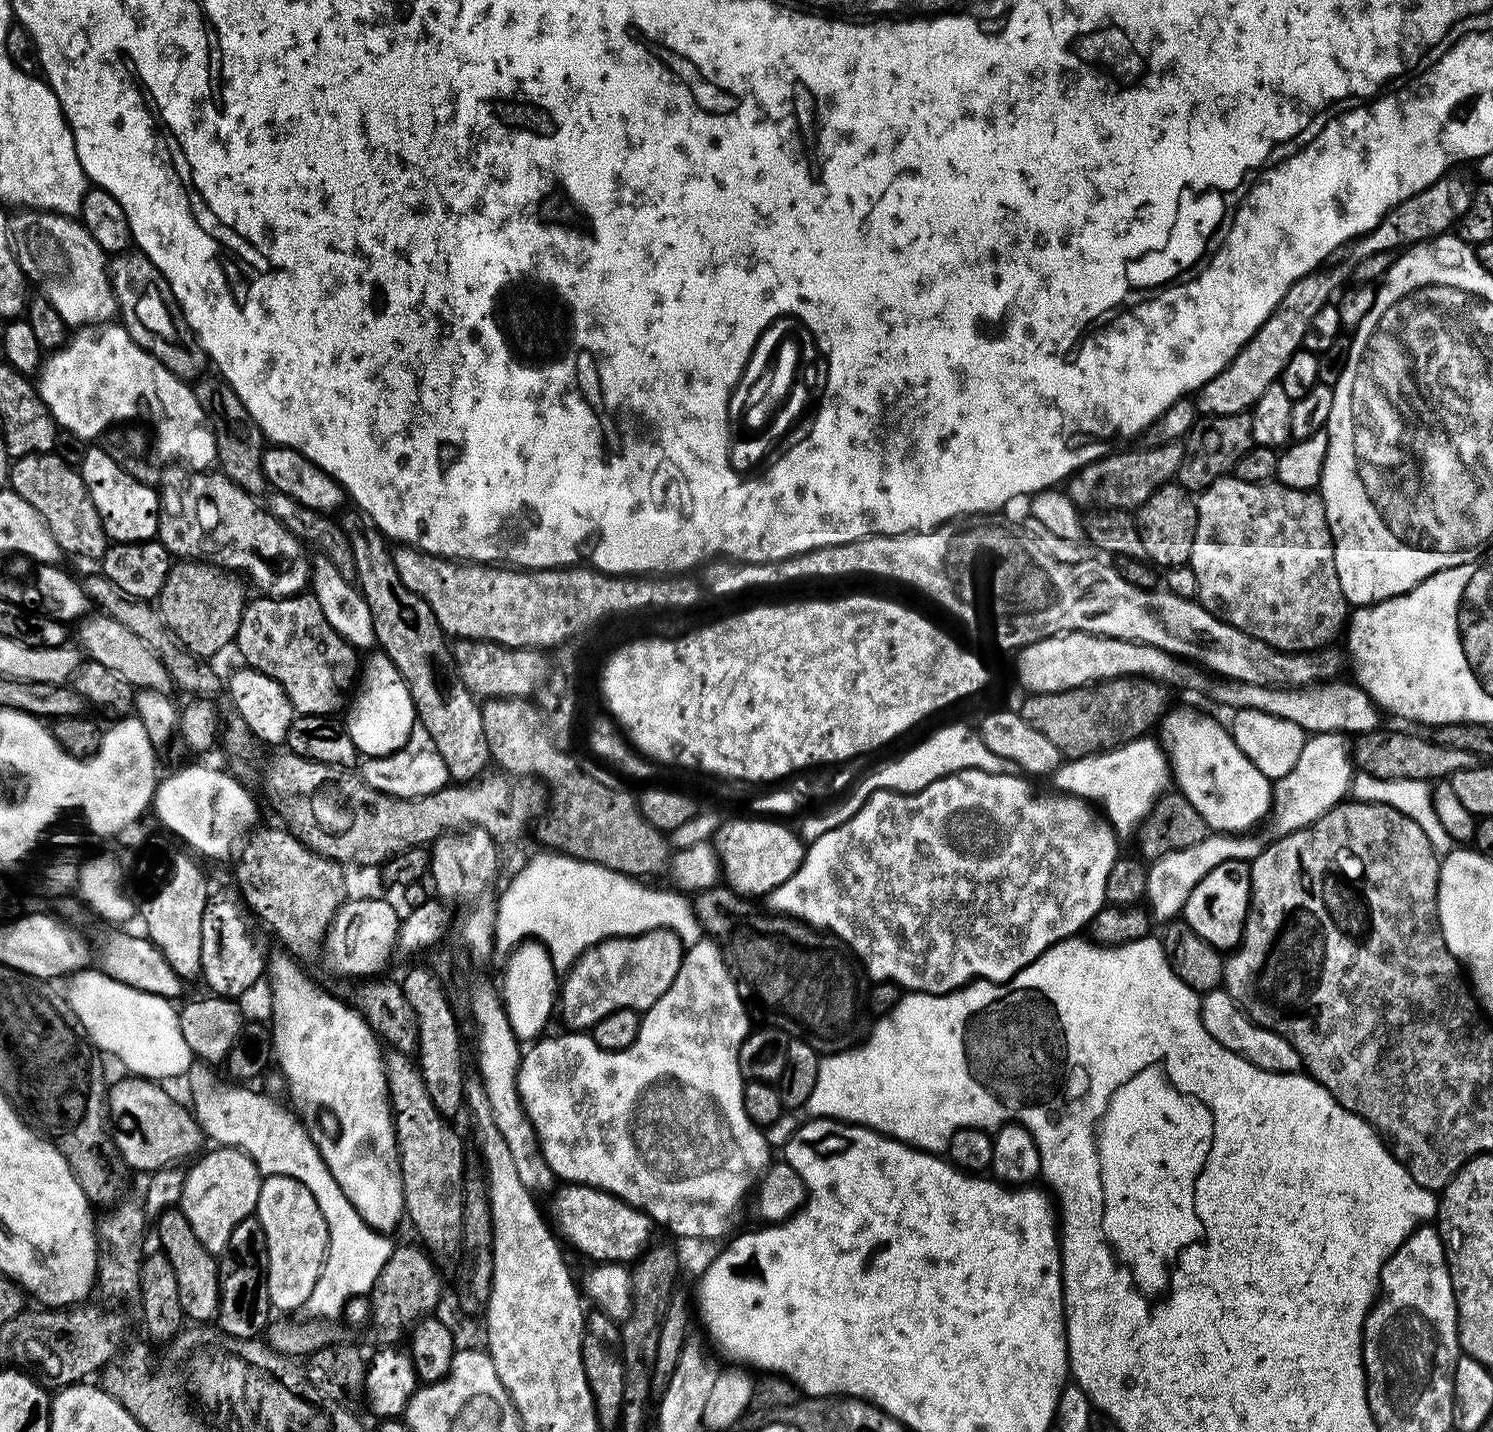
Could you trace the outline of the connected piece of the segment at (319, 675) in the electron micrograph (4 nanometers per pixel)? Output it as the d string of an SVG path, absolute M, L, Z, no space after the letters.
M299 594L284 599L259 599L249 599L245 604L244 613L236 631L234 648L240 651L240 656L244 659L241 661L247 667L257 668L262 674L274 678L274 682L278 682L278 686L286 690L286 698L290 698L293 713L301 716L332 716L340 707L343 709L346 697L358 676L357 649L346 643L332 629L330 622L326 622L326 614L322 614L322 606L318 606L315 596Z

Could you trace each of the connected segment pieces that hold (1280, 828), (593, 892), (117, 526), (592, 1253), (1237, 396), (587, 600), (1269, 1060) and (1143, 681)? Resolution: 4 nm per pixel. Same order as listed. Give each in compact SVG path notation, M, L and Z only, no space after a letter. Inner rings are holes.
M1343 733L1312 734L1304 741L1304 752L1285 778L1273 783L1270 809L1270 828L1275 837L1282 837L1296 829L1313 824L1336 804L1341 803L1351 789L1354 764L1350 744Z
M542 850L540 854L534 855L512 878L512 881L504 888L504 893L500 896L500 901L497 902L496 908L494 907L494 932L497 937L500 936L502 939L508 943L508 946L515 946L525 938L535 938L537 941L543 943L544 949L550 954L552 959L552 965L557 968L557 970L568 970L572 967L577 959L588 948L594 947L597 943L602 940L607 940L611 937L635 937L640 936L647 932L653 932L656 929L668 929L673 932L679 938L680 943L685 946L691 946L697 944L702 938L702 929L700 926L699 915L688 905L689 897L685 895L683 891L671 890L672 892L667 892L664 888L651 888L651 883L641 882L639 879L622 875L619 869L604 867L598 863L591 863L588 860L574 859L572 856L567 856L564 853L558 853L554 850ZM560 928L564 932L568 932L565 936L556 936L560 932Z
M88 446L84 452L84 457L78 463L78 471L82 482L86 486L86 490L90 494L90 502L94 502L94 510L98 510L98 518L104 527L104 535L109 541L117 544L129 544L130 542L142 542L143 540L157 539L159 530L159 514L160 514L160 492L148 484L143 484L140 478L133 473L125 470L122 466L118 466L118 462L114 462L114 458L110 458L110 454L106 454L106 450L99 446Z
M569 1183L560 1187L564 1188L558 1189L552 1200L551 1223L565 1241L568 1239L592 1262L628 1266L639 1260L645 1248L653 1243L654 1222L640 1208L632 1207L601 1188L591 1188L589 1184Z
M1452 170L1439 176L1429 188L1391 208L1380 219L1378 226L1351 241L1352 253L1349 256L1341 255L1339 257L1341 260L1333 268L1324 266L1298 278L1298 282L1290 286L1282 302L1278 302L1270 318L1262 322L1262 326L1245 342L1238 355L1195 393L1197 413L1200 416L1217 416L1251 410L1258 402L1258 398L1266 394L1266 386L1279 381L1282 370L1286 370L1286 362L1290 362L1290 358L1294 358L1294 354L1303 349L1310 321L1318 315L1318 310L1322 310L1324 304L1329 303L1351 281L1352 271L1362 258L1369 258L1372 254L1380 254L1382 251L1395 253L1397 250L1407 250L1414 244L1447 233L1456 225L1462 214L1466 214L1474 191L1473 181L1468 181L1458 173L1459 171Z
M400 546L392 552L392 561L398 570L398 578L414 594L418 594L434 610L441 630L449 637L461 640L487 640L502 644L507 649L521 649L525 644L539 641L548 643L559 640L568 632L591 624L604 612L620 611L623 608L643 607L644 604L668 604L673 610L692 608L700 600L699 579L691 580L688 574L673 574L669 580L657 581L651 574L609 574L598 572L591 566L571 568L537 568L521 570L511 566L496 564L473 564L458 560L444 560L441 556L431 556L416 548Z
M1223 987L1214 989L1213 992L1205 992L1200 996L1200 1017L1202 1026L1206 1026L1208 1036L1214 1038L1226 1050L1238 1054L1246 1062L1258 1066L1267 1072L1294 1072L1299 1073L1302 1065L1298 1050L1286 1042L1274 1030L1266 1030L1260 1024L1251 1020L1240 1005L1233 1002L1224 991Z
M1118 676L1112 680L1082 685L1080 688L1068 689L1065 692L1038 693L1029 695L1028 701L1018 712L1033 728L1041 731L1048 741L1063 757L1075 758L1090 756L1096 753L1109 752L1114 748L1128 744L1140 737L1147 737L1164 719L1169 711L1169 689L1159 680L1147 676Z

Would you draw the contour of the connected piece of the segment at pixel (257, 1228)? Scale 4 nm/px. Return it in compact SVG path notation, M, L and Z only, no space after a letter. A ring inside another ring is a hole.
M255 1215L248 1216L234 1228L226 1253L227 1262L223 1263L220 1279L220 1302L216 1324L223 1334L240 1337L243 1340L257 1339L269 1325L272 1307L269 1302L268 1290L268 1262L269 1252L266 1246L265 1231Z

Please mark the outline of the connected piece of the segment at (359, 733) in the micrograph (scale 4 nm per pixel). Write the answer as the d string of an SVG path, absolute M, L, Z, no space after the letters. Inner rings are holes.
M379 650L373 651L368 665L363 665L358 676L358 687L350 700L350 707L347 709L348 720L346 727L350 738L354 742L357 753L361 757L389 756L392 752L399 752L405 747L404 744L412 736L412 727L417 727L416 707L410 698L410 690L398 674L394 662L386 653ZM360 684L360 689L359 688ZM352 704L352 709L351 708Z

